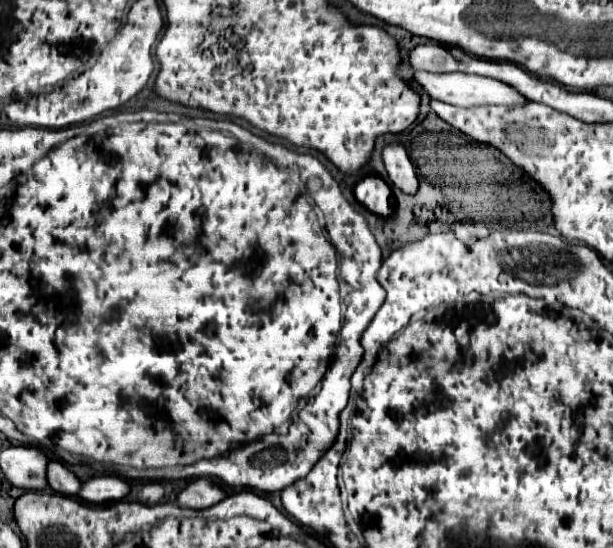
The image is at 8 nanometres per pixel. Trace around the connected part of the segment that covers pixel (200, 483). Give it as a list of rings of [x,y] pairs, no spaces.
[[[195,478],[191,480],[179,494],[177,494],[177,506],[181,508],[209,508],[225,498],[225,492],[213,484],[207,478]]]

